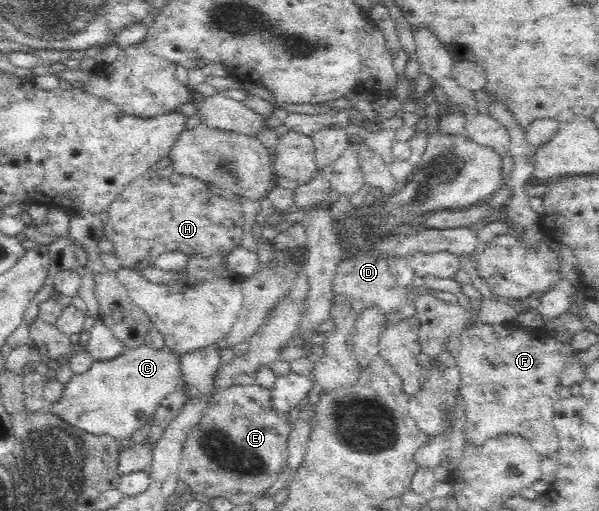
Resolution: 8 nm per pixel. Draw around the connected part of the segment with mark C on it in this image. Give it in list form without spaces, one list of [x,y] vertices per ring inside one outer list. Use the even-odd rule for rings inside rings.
[[[142,344],[136,348],[124,349],[114,358],[94,361],[86,372],[75,374],[65,384],[61,399],[48,407],[48,410],[60,414],[62,419],[86,432],[106,434],[120,441],[128,440],[137,430],[152,422],[160,403],[182,382],[181,356],[166,345],[152,348]]]

